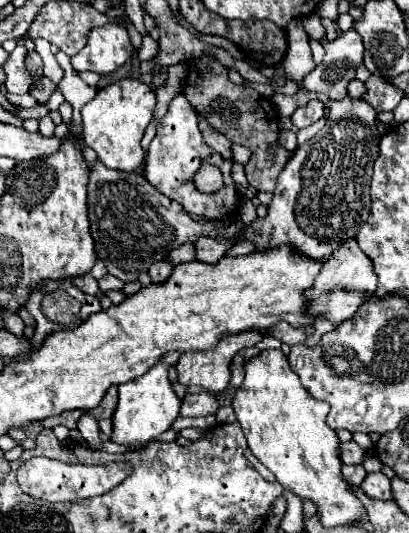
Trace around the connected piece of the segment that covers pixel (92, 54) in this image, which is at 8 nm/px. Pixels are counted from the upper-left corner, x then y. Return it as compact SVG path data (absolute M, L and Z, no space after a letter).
M106 23L88 33L86 47L74 57L74 67L78 71L94 71L100 75L112 73L126 63L130 53L132 43L126 27L120 23Z

